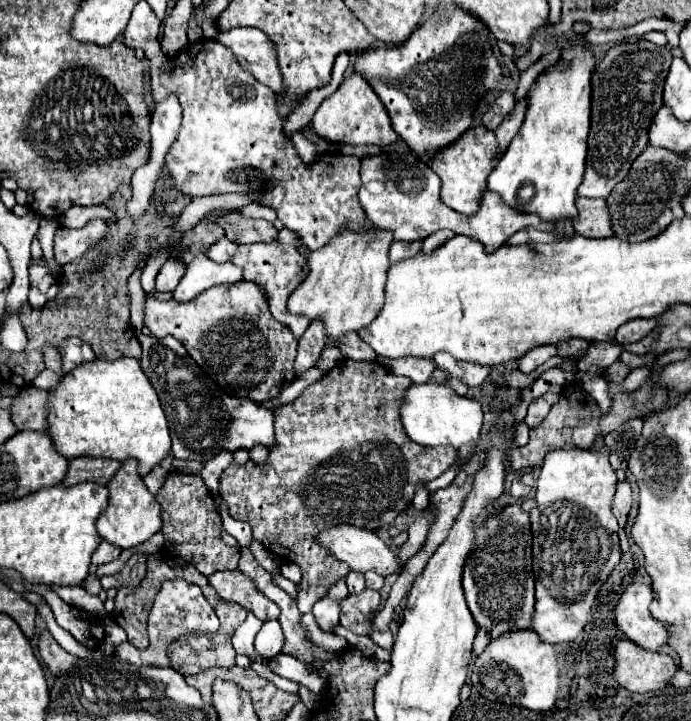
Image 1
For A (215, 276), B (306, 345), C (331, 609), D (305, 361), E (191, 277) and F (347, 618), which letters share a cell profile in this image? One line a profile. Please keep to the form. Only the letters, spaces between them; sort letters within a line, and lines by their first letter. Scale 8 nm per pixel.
A E
B D
C
F

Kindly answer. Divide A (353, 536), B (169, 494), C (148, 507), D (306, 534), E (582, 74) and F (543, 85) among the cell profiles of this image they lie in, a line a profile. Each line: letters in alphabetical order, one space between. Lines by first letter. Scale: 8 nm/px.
A
B
C
D
E F

